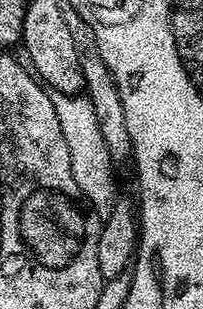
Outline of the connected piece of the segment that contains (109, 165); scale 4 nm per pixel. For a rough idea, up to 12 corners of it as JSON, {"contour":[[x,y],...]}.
{"contour":[[50,90],[73,179],[106,219],[116,166],[86,95]]}

